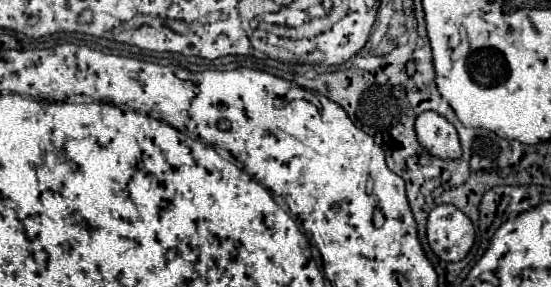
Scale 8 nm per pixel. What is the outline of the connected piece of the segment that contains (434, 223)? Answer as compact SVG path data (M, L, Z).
M440 204L430 212L426 234L432 252L446 262L462 260L474 244L470 218L452 204Z

